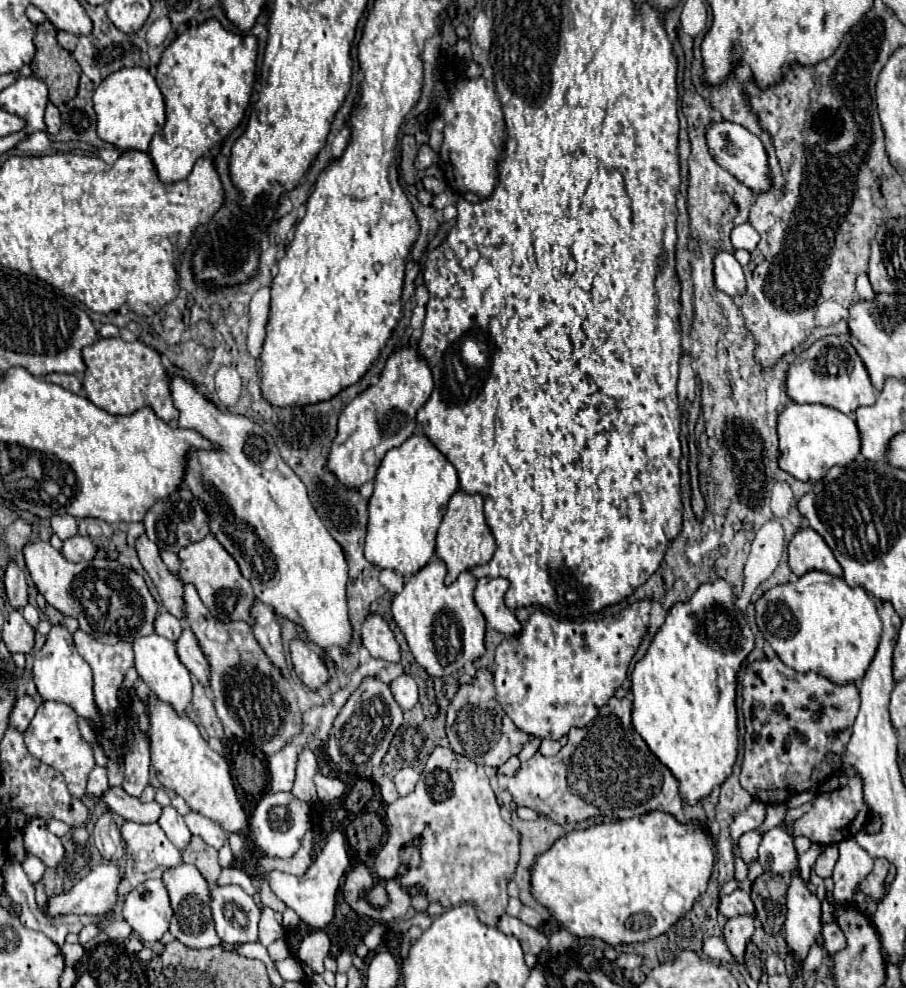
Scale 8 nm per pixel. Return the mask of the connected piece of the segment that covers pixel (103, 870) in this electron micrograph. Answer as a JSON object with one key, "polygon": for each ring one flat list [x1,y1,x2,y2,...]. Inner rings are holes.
{"polygon":[[113,862,93,866,69,892,47,902,49,916,63,914,105,914,117,902,121,868]]}

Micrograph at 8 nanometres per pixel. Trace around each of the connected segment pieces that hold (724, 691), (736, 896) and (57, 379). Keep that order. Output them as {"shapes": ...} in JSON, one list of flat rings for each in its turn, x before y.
{"shapes":[[[717,580,713,584,701,584,699,590,691,596,689,602,685,604,675,604,669,612,667,612,667,618,665,618,665,624,659,628,657,636,653,638,647,654,635,664,635,670,631,674,631,682,633,682,633,728,635,732,647,742,649,750,661,760,661,764,665,764,675,780,679,782,679,792,681,792,681,798,685,804,689,806,695,806,699,802,703,802,715,786,721,786,733,772,733,764,735,764,735,758,737,758,737,710,735,710,735,686,737,686,737,672,739,672,739,666,741,662,745,660,745,656,753,650,755,646,755,640,753,640,753,634,749,630,749,624,745,620,745,616,741,616,735,606,733,606,733,594,731,594,731,588,725,580]],[[735,890,733,894,719,896,717,912,725,918,733,918,733,916,739,916,739,914,755,914,755,906,753,906,747,892]],[[47,374,45,380,51,382,51,384,61,386,65,390,71,390,75,394,83,394,83,390,81,390,81,378,75,376,75,374]]]}

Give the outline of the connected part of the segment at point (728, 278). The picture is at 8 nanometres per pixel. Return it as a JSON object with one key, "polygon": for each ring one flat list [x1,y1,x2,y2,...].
{"polygon":[[719,252,715,256,715,286,731,298,741,298,745,294,745,276,729,252]]}

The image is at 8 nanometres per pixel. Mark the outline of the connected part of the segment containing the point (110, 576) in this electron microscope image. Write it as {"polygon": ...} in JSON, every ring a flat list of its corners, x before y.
{"polygon":[[43,540,27,542,23,546,23,558,33,584,39,588,47,604,57,608,63,616,77,618,79,626,97,640,133,642,139,636,153,634,153,620,159,606,149,594,145,580,121,562,103,558,73,564]]}

